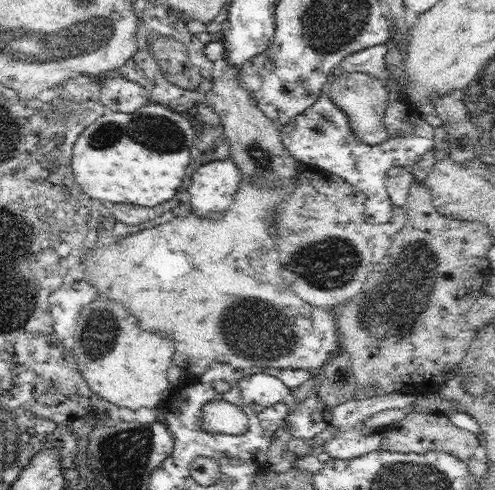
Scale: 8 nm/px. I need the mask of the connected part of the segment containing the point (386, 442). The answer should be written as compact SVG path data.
M412 414L406 416L390 426L379 430L384 437L380 449L394 452L416 452L416 454L426 454L426 452L443 450L454 456L460 457L464 461L472 458L474 450L479 446L478 436L470 432L467 428L460 429L450 423L449 418L442 414Z

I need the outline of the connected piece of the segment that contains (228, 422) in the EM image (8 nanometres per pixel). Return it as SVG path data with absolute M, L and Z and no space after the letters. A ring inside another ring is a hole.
M224 399L204 403L201 412L202 429L212 433L239 435L250 426L243 409Z

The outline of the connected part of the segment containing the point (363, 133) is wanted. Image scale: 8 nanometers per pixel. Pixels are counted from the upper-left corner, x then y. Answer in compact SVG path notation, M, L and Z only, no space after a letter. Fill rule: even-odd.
M346 72L336 74L329 90L329 97L342 112L346 113L352 134L358 140L372 146L372 144L382 144L388 138L386 125L383 124L383 117L388 104L388 93L389 91L380 79L372 78L366 73Z

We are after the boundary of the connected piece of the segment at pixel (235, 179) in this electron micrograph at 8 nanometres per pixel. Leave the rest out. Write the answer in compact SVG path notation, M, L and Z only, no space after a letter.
M232 159L210 161L190 173L192 213L219 220L221 214L234 202L239 187L240 168Z

